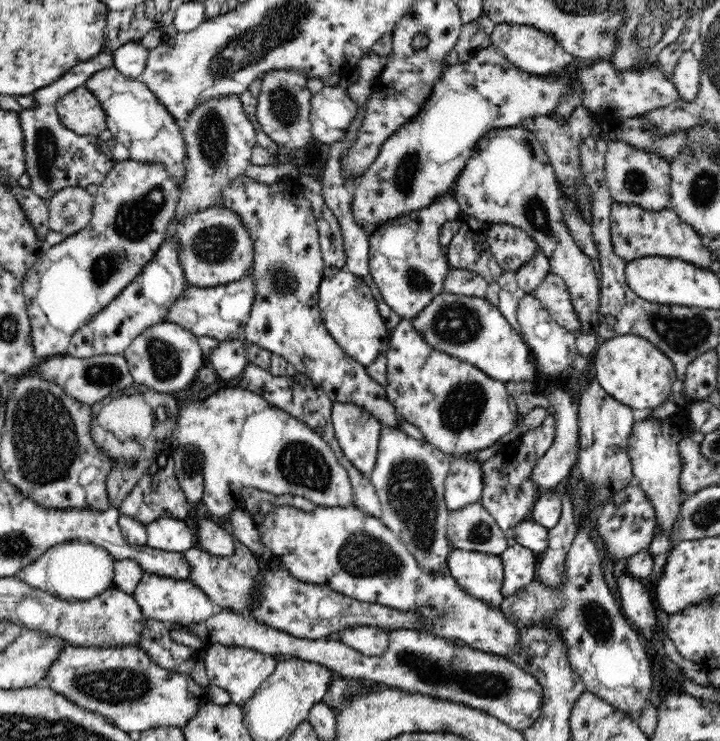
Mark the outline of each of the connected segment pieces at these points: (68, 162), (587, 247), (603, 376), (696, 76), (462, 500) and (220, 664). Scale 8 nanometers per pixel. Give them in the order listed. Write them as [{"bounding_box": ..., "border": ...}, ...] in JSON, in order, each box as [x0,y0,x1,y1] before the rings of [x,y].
[{"bounding_box":[18,49,116,204],"border":[[[107,49],[102,50],[94,58],[79,62],[68,70],[56,82],[34,90],[31,96],[34,106],[18,112],[20,129],[24,135],[24,172],[30,177],[30,189],[34,195],[42,198],[46,204],[63,188],[80,187],[85,189],[90,184],[100,184],[108,170],[116,164],[112,151],[106,141],[100,137],[80,136],[66,129],[58,118],[57,102],[71,90],[84,85],[96,70],[112,67],[112,55]]]},{"bounding_box":[563,200,600,260],"border":[[[566,200],[563,206],[563,211],[565,212],[565,223],[570,229],[572,238],[575,239],[576,244],[580,247],[580,250],[584,251],[588,257],[592,260],[600,260],[599,250],[596,246],[592,227],[590,223],[580,215],[580,211],[576,207],[574,201]]]},{"bounding_box":[592,335,676,414],"border":[[[621,335],[610,340],[599,341],[596,352],[592,354],[592,370],[593,377],[600,383],[600,387],[606,394],[637,414],[662,405],[673,394],[672,384],[676,380],[676,369],[672,361],[658,347],[636,335]]]},{"bounding_box":[672,51,701,103],"border":[[[686,51],[676,63],[672,75],[672,82],[676,85],[679,98],[686,103],[692,102],[699,91],[701,81],[700,61],[696,60],[692,51]]]},{"bounding_box":[443,457,482,512],"border":[[[466,457],[452,458],[443,493],[448,512],[460,510],[480,501],[482,496],[480,463]]]},{"bounding_box":[205,642,279,705],"border":[[[216,642],[207,647],[205,670],[212,685],[219,686],[230,694],[231,702],[242,705],[256,692],[261,682],[272,674],[279,658],[262,654],[247,646],[224,646]]]}]

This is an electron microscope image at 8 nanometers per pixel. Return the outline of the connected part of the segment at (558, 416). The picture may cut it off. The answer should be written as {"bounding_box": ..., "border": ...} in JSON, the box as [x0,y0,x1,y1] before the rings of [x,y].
{"bounding_box":[530,388,578,493],"border":[[[558,388],[553,393],[547,400],[554,407],[555,411],[553,414],[554,438],[552,438],[550,448],[536,460],[536,464],[532,468],[532,474],[530,474],[530,481],[536,483],[536,487],[538,487],[541,493],[547,490],[554,490],[560,480],[570,474],[572,466],[576,464],[578,454],[578,415],[576,402],[570,396],[567,388]]]}

